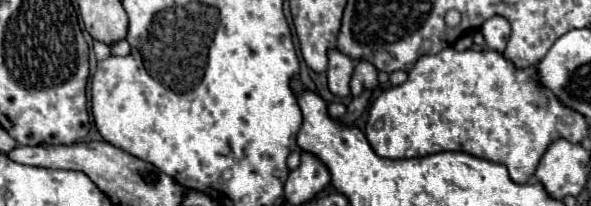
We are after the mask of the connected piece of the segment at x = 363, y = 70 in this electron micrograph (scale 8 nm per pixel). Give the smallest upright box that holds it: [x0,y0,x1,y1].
[351,60,377,98]

